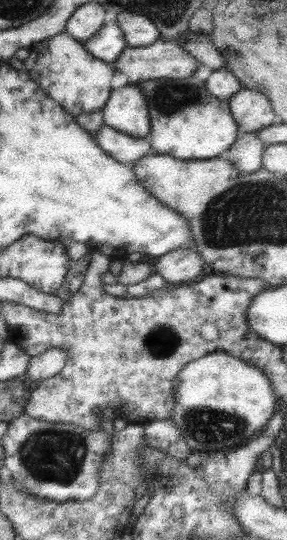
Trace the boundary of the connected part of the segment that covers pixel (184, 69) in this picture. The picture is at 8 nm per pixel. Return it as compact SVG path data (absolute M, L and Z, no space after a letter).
M158 39L152 45L133 48L126 46L120 57L112 63L113 67L134 85L134 81L153 81L154 79L188 79L195 75L198 60L175 41Z

